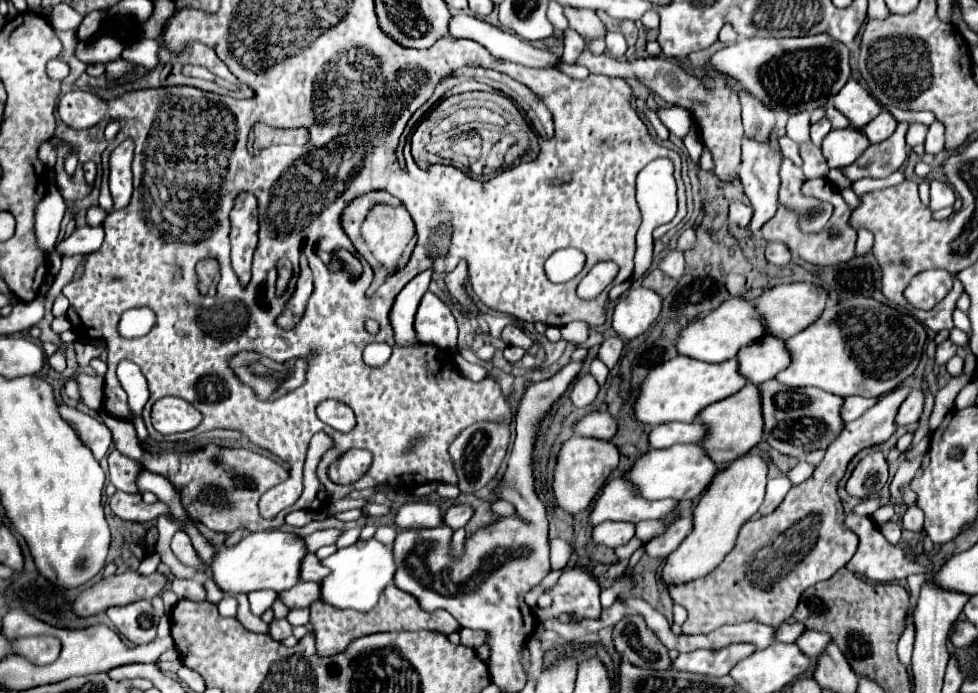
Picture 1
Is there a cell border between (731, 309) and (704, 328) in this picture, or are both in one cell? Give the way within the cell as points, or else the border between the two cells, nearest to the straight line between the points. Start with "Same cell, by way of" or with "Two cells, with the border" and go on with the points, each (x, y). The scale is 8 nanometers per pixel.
Same cell, by way of (717, 318)

